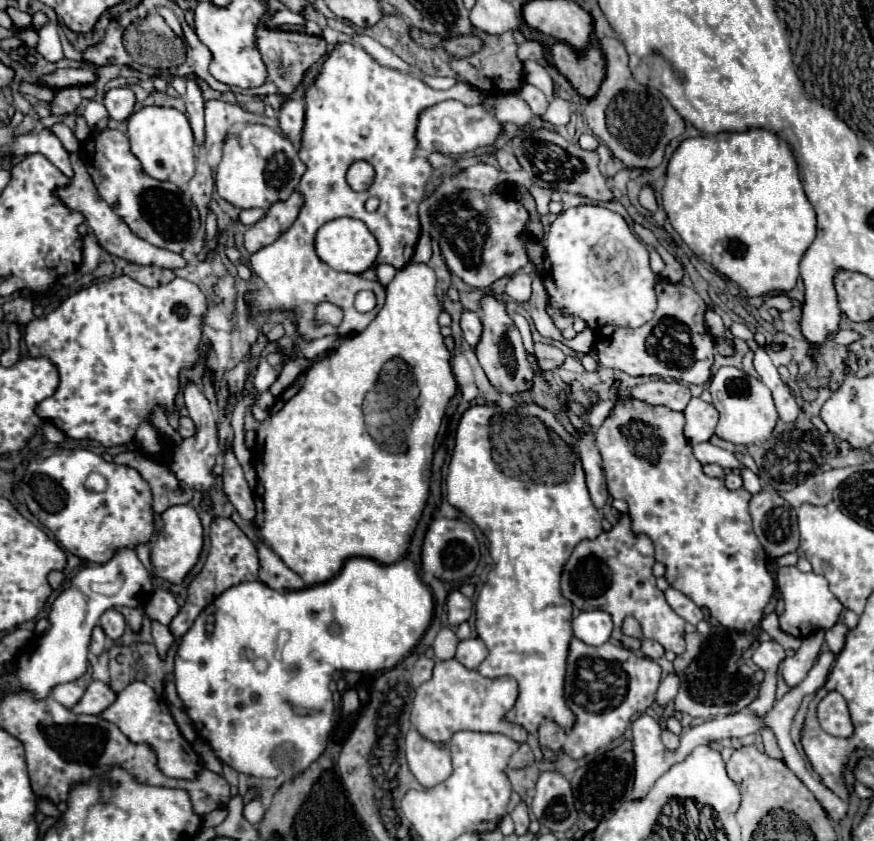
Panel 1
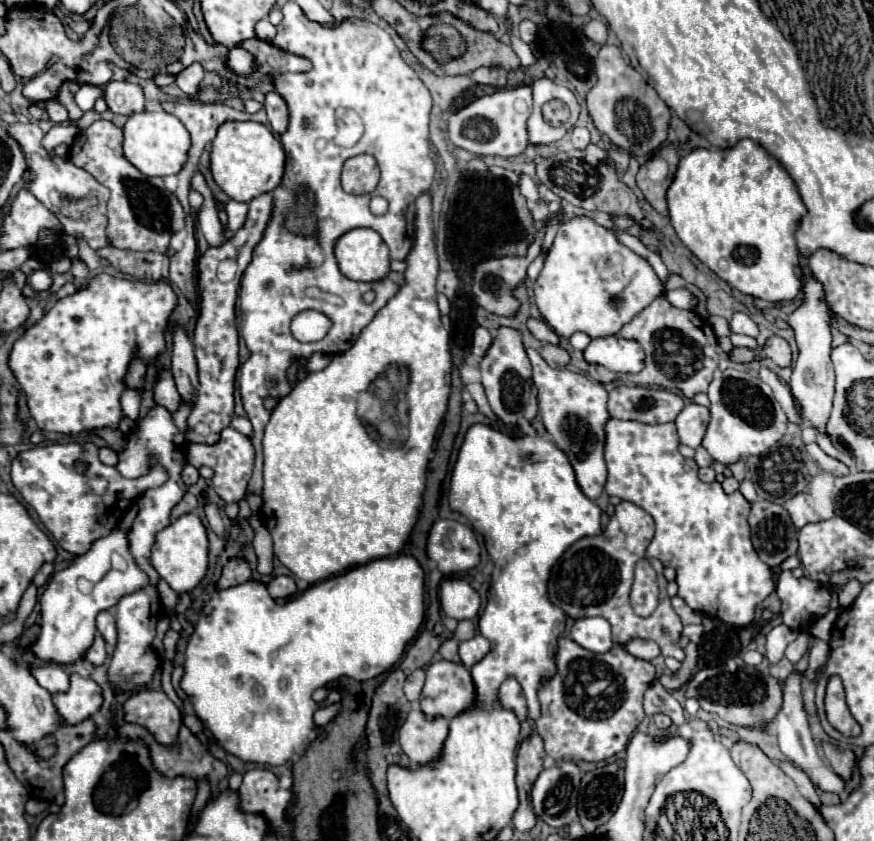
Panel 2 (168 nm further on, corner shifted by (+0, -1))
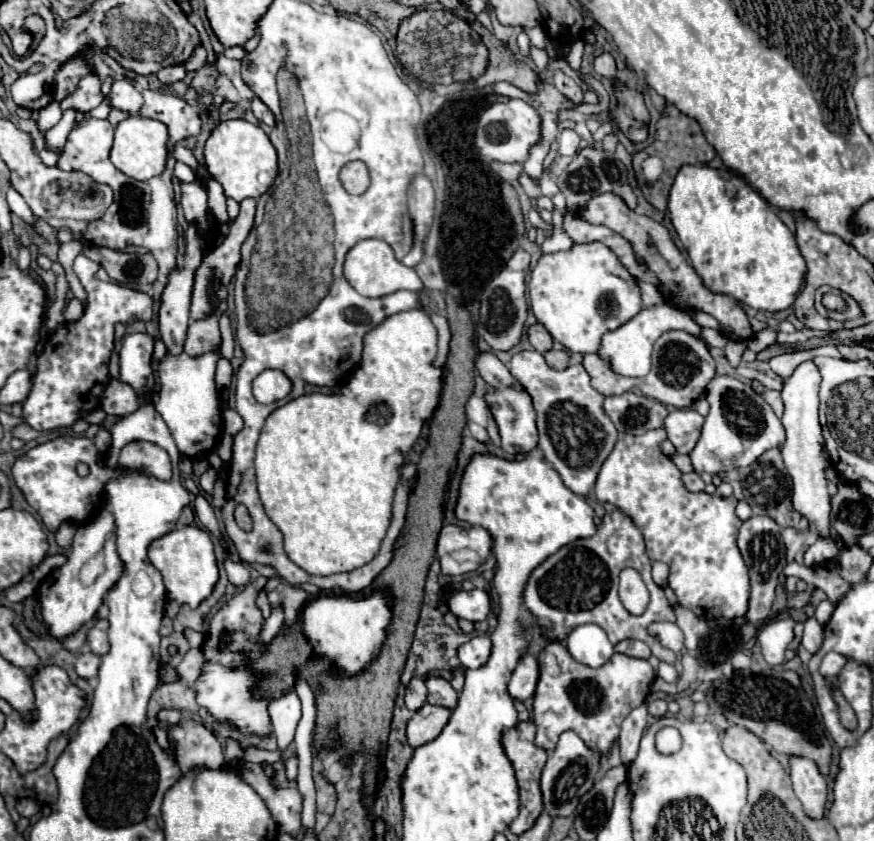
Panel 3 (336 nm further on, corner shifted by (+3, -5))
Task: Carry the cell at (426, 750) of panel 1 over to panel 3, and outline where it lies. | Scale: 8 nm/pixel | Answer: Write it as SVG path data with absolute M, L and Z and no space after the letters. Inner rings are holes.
M424 704L408 722L408 744L412 748L418 748L430 740L434 740L442 728L448 724L452 710L444 706L434 706L434 704Z

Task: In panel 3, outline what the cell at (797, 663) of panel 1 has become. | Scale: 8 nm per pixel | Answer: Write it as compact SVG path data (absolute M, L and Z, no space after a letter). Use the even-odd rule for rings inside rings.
M790 758L790 768L792 786L804 808L804 814L814 820L822 818L828 790L824 776L818 772L818 766L814 766L814 762L808 758Z

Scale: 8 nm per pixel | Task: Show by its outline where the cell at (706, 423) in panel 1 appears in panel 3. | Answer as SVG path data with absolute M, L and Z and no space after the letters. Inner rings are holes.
M672 410L664 420L664 430L668 434L668 440L674 444L674 448L680 454L690 454L690 450L696 446L700 432L702 432L704 418L690 410Z

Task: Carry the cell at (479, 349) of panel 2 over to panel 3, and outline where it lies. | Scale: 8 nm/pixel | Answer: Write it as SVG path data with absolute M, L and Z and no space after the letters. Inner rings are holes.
M478 354L476 358L476 370L486 380L490 388L506 388L514 384L514 378L510 370L494 356L494 354Z

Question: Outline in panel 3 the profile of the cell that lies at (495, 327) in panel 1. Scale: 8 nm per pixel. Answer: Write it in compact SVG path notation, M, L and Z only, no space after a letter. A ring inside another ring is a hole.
M518 382L510 388L490 388L486 394L486 402L500 428L504 452L508 452L510 456L518 456L528 454L538 446L536 412L532 406L532 398Z

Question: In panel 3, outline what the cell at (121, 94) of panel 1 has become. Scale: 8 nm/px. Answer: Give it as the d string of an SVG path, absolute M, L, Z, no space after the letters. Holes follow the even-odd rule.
M126 78L114 82L110 98L112 98L112 108L124 110L130 116L136 116L138 110L140 110L140 106L144 104L142 94L138 92L138 88L130 80L126 80Z

